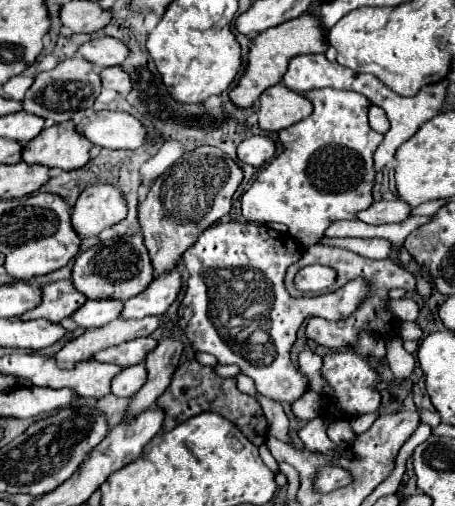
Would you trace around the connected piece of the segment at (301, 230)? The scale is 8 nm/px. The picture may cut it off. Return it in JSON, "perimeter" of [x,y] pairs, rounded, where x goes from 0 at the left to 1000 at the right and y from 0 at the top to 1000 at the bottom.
{"perimeter":[[[738,176],[677,180],[673,192],[690,208],[686,227],[615,259],[624,298],[532,385],[532,425],[549,441],[624,441],[637,468],[681,488],[703,476],[730,437],[782,433],[787,417],[818,405],[822,298],[844,271],[809,247],[809,192]]]}

